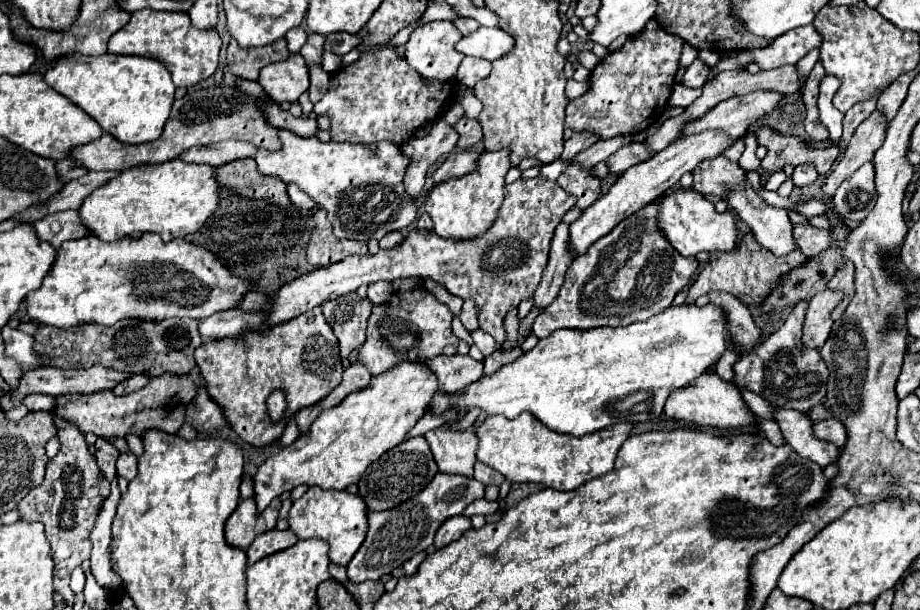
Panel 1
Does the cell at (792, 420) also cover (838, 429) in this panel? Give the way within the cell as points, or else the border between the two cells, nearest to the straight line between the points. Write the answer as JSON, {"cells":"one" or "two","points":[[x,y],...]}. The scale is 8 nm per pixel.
{"cells":"two","points":[[813,422],[814,437],[817,437],[822,441],[827,441],[828,443],[833,443],[833,446],[839,448]]}

